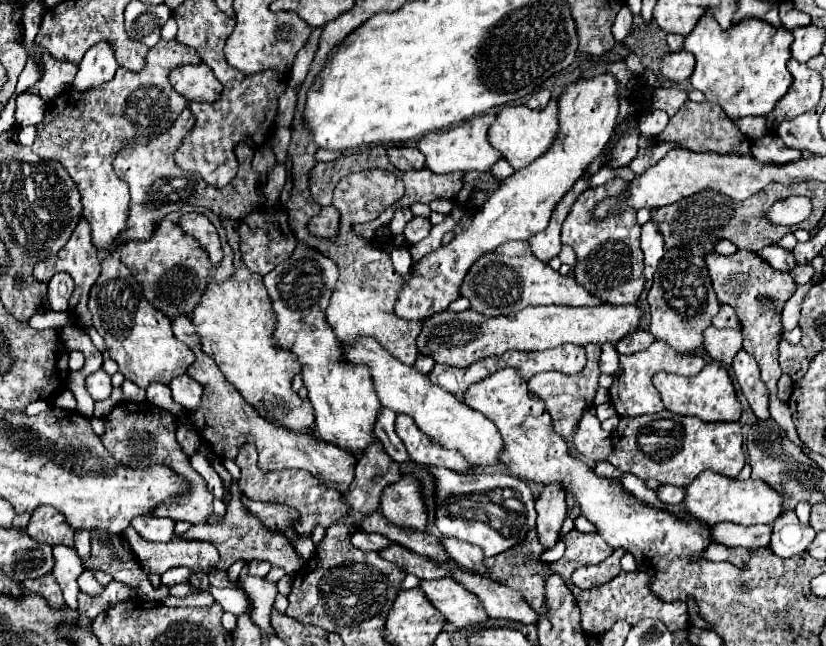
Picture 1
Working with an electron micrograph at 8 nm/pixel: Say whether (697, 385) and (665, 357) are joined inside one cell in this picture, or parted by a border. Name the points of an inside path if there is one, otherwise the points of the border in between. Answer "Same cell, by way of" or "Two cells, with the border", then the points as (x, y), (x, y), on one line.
Two cells, with the border (665, 409), (661, 396), (652, 382), (652, 376), (658, 372), (666, 371), (692, 377), (699, 374), (706, 367), (708, 360)

